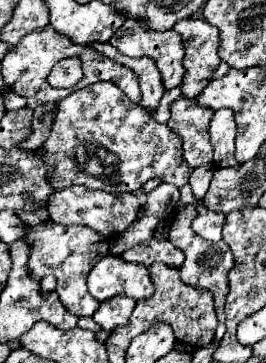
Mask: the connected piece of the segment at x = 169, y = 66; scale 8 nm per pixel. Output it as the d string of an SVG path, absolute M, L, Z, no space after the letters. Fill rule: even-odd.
M126 19L122 29L114 33L110 43L128 57L146 55L154 59L166 91L182 83L184 51L182 51L182 37L176 31L162 31L162 33L146 31L140 25L136 25L136 21Z

